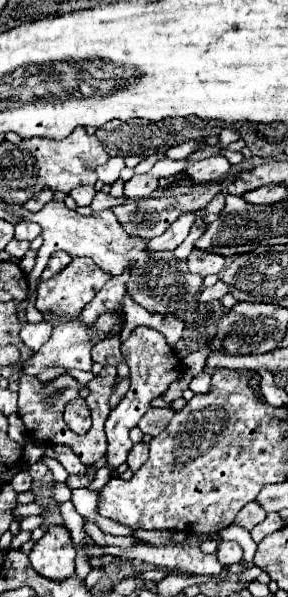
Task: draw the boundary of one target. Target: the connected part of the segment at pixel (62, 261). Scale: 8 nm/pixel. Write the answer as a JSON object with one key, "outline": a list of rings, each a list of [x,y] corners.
{"outline":[[[55,252],[55,254],[51,256],[51,260],[49,260],[49,264],[47,264],[47,268],[45,268],[45,272],[43,272],[41,278],[49,280],[49,278],[55,276],[57,272],[61,272],[69,262],[71,262],[71,256],[69,256],[67,252]]]}

